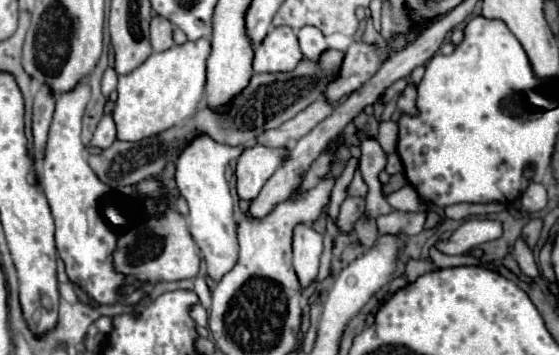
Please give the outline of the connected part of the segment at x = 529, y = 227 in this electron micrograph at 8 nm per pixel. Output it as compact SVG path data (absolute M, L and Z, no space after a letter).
M531 219L525 227L523 227L523 233L521 237L525 239L525 243L529 245L529 249L533 249L539 241L539 235L541 235L541 227L543 227L543 221L541 219Z

